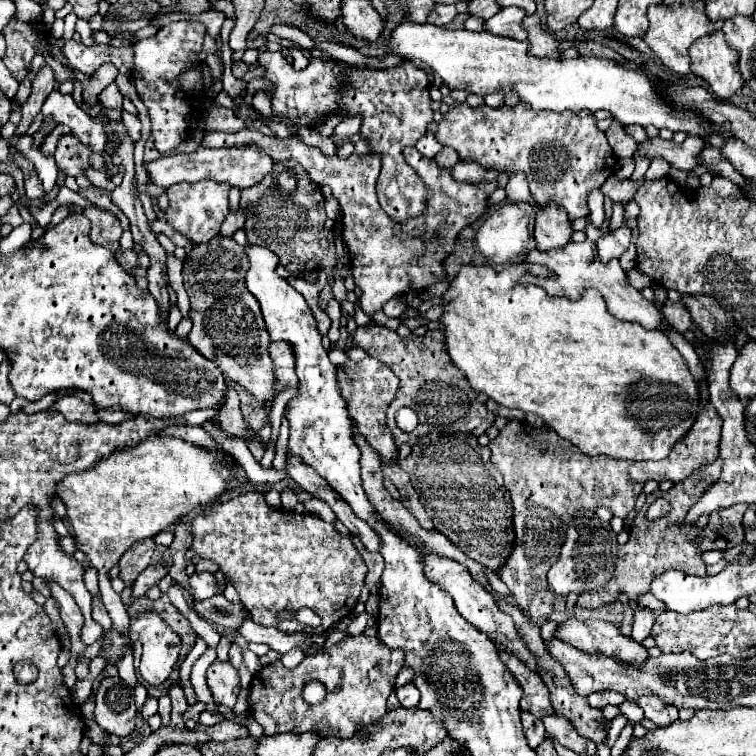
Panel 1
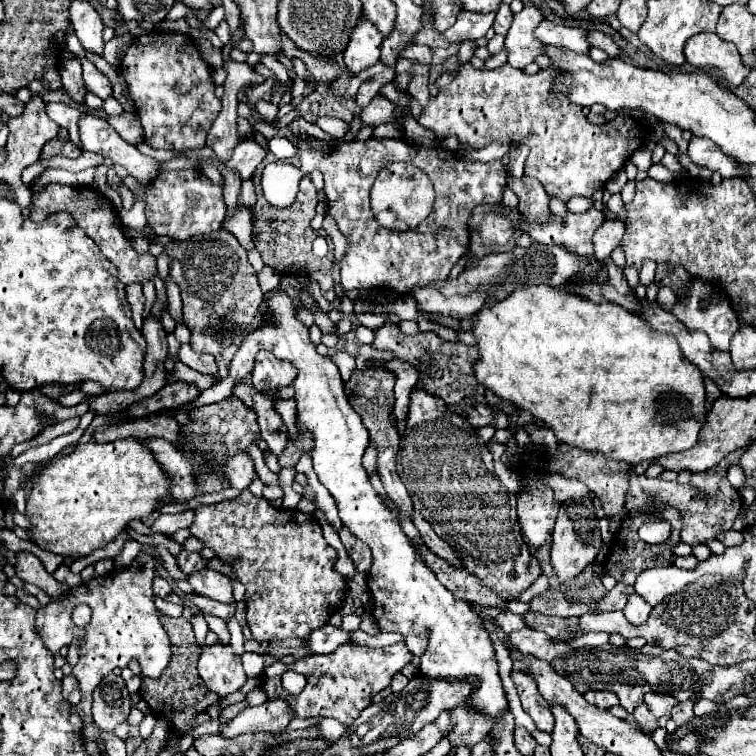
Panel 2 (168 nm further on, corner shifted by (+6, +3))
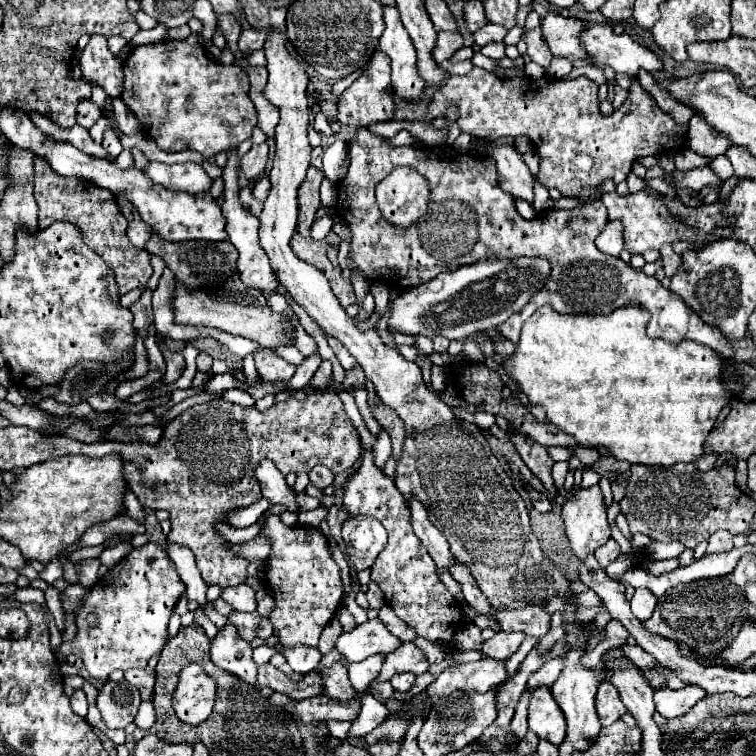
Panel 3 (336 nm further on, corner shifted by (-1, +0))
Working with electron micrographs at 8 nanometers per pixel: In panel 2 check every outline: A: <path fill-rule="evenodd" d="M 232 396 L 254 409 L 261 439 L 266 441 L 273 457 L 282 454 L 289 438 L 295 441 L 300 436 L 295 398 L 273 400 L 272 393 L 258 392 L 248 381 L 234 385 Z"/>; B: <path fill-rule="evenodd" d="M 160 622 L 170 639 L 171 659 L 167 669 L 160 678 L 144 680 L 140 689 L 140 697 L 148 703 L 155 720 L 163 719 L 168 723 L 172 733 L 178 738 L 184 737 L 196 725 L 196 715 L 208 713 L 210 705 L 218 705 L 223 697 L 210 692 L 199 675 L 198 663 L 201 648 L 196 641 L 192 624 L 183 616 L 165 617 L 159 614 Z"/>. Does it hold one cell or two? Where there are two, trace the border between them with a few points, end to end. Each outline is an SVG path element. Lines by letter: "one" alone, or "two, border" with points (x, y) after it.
A: two, border (274, 400), (272, 402), (273, 407), (281, 417), (289, 437)
B: one

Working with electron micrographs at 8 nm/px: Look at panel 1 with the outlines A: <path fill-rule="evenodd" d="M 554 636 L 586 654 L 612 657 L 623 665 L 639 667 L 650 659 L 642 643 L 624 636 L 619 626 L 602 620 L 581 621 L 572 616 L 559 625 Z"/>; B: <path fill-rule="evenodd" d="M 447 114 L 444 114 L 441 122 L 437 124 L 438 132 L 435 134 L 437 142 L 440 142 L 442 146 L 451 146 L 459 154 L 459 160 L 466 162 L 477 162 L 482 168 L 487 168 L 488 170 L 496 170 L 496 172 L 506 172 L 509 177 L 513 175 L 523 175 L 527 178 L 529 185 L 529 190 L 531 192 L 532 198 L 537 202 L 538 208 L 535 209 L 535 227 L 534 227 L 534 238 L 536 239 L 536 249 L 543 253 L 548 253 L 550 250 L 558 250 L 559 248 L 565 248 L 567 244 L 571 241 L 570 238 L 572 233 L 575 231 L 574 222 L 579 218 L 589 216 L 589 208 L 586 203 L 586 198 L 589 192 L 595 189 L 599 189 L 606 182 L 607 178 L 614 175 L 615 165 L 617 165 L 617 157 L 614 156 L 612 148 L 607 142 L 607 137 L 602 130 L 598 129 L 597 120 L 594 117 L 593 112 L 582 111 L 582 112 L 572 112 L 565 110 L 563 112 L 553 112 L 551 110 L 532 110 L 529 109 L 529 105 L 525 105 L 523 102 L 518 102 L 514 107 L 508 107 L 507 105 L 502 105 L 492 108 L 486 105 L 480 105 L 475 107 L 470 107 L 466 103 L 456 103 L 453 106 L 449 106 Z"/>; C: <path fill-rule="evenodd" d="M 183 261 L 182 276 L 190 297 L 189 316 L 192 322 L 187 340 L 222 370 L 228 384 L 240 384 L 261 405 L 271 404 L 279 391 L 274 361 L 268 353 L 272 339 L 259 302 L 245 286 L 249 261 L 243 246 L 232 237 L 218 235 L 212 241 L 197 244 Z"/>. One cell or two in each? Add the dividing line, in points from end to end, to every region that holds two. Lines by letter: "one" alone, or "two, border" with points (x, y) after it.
A: one
B: two, border (538, 207), (551, 203), (557, 204), (573, 222)
C: one

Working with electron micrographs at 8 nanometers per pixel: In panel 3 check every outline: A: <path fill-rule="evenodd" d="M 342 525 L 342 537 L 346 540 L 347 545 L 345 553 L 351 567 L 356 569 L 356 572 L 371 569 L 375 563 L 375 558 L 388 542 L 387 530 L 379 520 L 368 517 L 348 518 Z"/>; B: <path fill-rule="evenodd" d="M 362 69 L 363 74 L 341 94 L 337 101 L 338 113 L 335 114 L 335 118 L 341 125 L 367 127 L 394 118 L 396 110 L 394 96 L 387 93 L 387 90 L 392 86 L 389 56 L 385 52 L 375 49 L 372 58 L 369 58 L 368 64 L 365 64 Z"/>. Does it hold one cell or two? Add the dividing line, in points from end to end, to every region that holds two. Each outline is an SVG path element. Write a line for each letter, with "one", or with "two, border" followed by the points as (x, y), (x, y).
A: one
B: one

